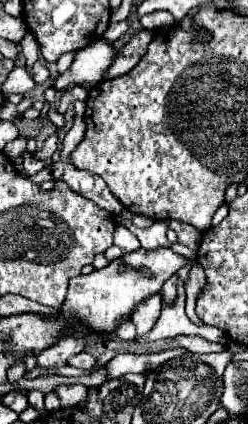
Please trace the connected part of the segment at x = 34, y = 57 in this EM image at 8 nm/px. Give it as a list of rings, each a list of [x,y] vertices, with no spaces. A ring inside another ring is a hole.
[[[28,32],[20,42],[21,51],[23,52],[26,60],[25,69],[27,73],[32,76],[32,66],[38,60],[38,52],[40,46],[31,32]]]

